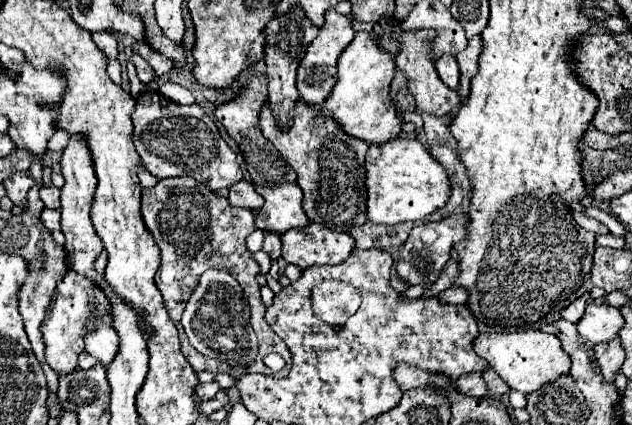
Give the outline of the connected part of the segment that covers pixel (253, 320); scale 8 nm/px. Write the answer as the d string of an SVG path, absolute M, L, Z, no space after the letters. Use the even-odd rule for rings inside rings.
M170 178L170 182L158 182L154 188L144 190L144 194L142 194L142 218L144 218L148 232L152 234L154 242L158 244L160 254L162 254L162 264L158 268L158 288L164 296L164 304L168 308L168 314L172 316L172 322L176 324L176 328L180 332L182 354L186 356L186 362L196 372L200 372L200 370L206 370L212 374L226 372L236 380L242 376L242 368L232 368L226 362L198 354L198 350L194 350L190 346L190 342L182 330L182 324L180 324L182 310L184 310L192 290L198 286L200 276L208 268L220 268L220 270L228 270L238 280L238 284L242 286L242 290L248 298L248 304L250 304L250 326L254 328L254 332L258 336L258 354L256 354L254 362L250 366L246 366L244 372L258 372L258 374L284 378L292 366L290 350L274 334L274 330L268 326L268 322L264 320L266 306L260 298L260 286L256 282L260 266L252 258L252 252L246 248L246 236L256 230L254 212L242 210L242 208L232 208L226 198L216 196L214 192L206 190L206 186L202 186L200 182L194 182L194 178ZM270 352L276 352L286 360L286 366L280 372L272 372L270 368L264 366L262 358Z

